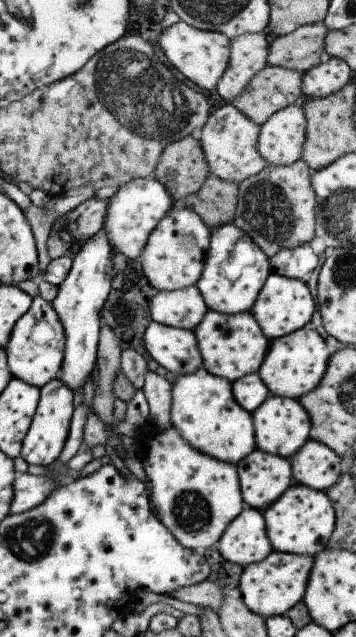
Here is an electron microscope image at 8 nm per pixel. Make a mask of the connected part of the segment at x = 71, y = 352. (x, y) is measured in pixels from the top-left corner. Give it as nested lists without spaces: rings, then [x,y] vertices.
[[[104,227],[98,233],[92,233],[86,241],[80,242],[78,251],[71,259],[70,270],[64,281],[57,286],[58,292],[51,302],[64,335],[64,354],[60,365],[62,375],[59,381],[72,392],[82,389],[95,369],[99,328],[102,325],[99,321],[100,309],[111,292],[113,252]]]

